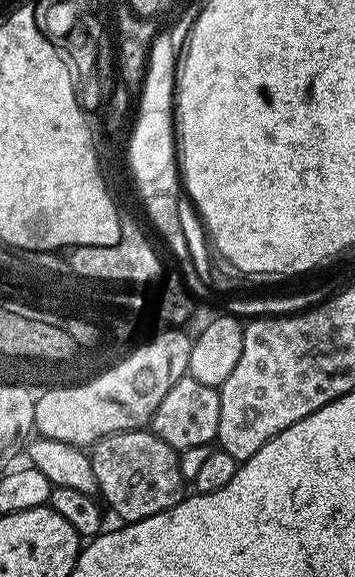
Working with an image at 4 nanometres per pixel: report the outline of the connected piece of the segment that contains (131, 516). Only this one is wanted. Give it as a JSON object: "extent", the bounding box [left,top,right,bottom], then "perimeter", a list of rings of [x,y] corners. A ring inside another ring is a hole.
{"extent":[89,430,187,523],"perimeter":[[[124,430],[104,436],[92,445],[89,460],[104,506],[108,510],[110,507],[125,523],[169,511],[186,494],[187,481],[181,476],[179,452],[152,430]]]}

